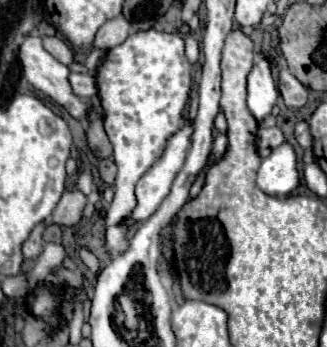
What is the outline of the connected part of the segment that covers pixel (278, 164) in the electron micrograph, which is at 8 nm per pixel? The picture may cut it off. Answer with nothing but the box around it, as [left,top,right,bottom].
[258,143,298,195]

